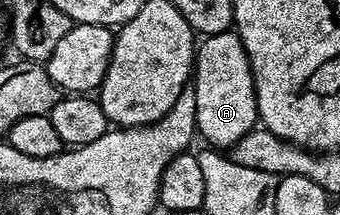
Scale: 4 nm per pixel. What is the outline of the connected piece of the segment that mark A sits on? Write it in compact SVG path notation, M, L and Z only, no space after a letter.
M227 31L212 34L200 41L196 47L196 56L193 63L193 89L197 100L196 131L201 138L205 138L208 145L225 150L244 138L258 123L258 106L256 104L255 79L252 76L251 62L244 50L244 44L238 33Z

